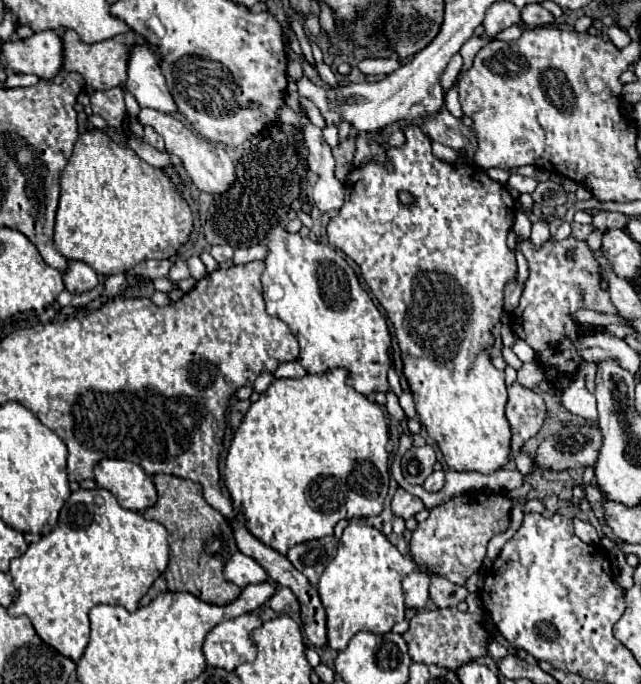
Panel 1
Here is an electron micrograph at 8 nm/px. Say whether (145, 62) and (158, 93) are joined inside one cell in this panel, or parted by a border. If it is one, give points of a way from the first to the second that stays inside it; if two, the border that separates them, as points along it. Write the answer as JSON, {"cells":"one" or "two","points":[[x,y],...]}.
{"cells":"one","points":[[143,75],[157,93]]}

